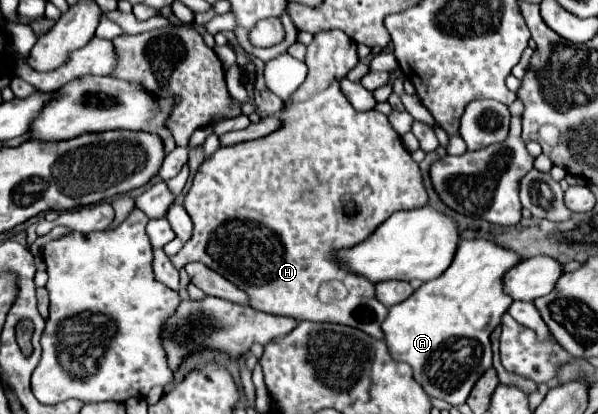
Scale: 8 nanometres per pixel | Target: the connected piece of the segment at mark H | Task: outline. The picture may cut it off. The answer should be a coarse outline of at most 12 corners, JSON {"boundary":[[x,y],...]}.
{"boundary":[[342,31],[262,139],[194,175],[202,261],[250,307],[384,339],[338,265],[424,207],[388,117],[358,113]]}

